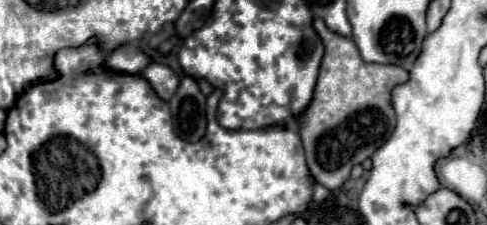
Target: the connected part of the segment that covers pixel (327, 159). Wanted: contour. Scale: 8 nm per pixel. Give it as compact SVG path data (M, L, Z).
M320 18L312 26L324 42L324 58L312 102L298 116L298 132L314 180L336 190L348 180L352 166L362 164L390 138L396 126L390 92L396 84L408 80L408 72L402 66L366 64L350 38L330 32Z

